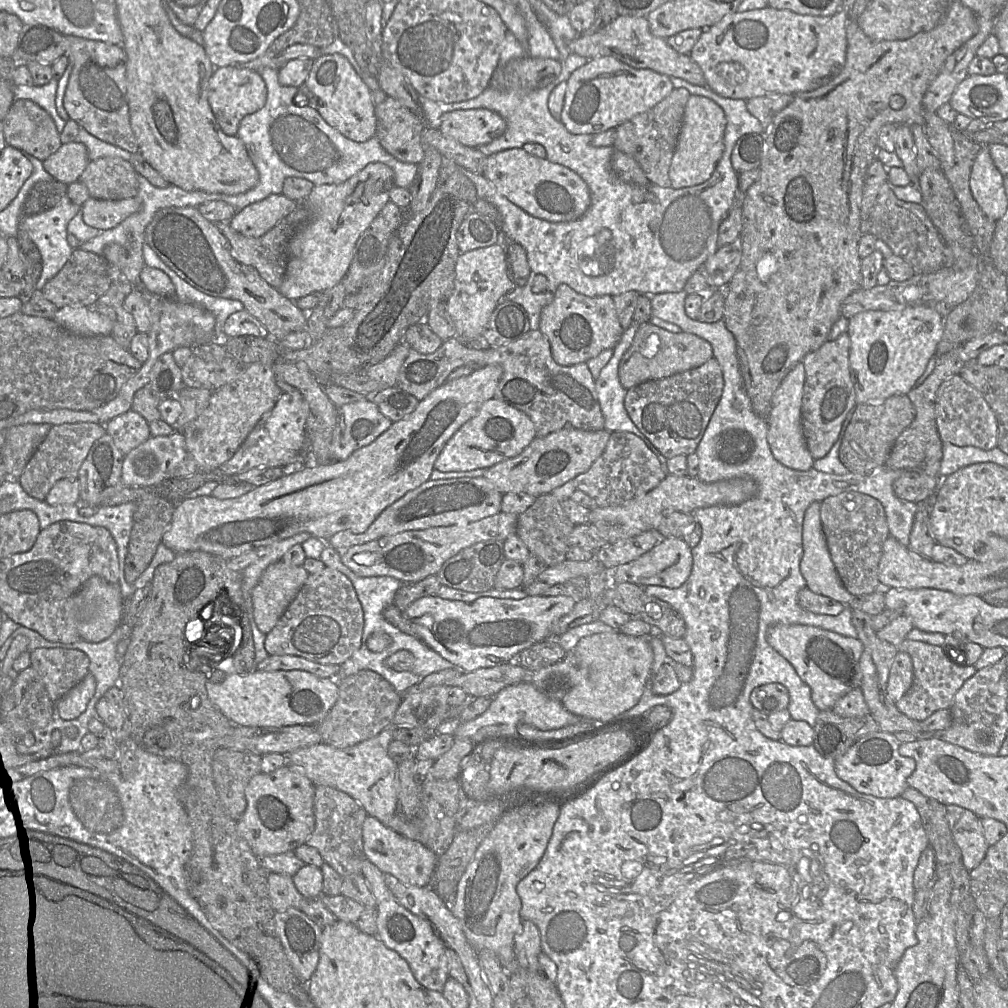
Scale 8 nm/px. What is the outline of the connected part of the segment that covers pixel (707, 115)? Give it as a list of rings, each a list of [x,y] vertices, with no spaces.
[[[690,96],[670,165],[671,187],[680,189],[695,186],[710,179],[724,152],[726,125],[725,113],[717,103],[704,96]]]

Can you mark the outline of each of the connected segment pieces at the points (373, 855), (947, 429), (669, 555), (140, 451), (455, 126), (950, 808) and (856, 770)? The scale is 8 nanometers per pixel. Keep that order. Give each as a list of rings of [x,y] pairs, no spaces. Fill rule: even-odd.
[[[369,815],[363,823],[362,836],[366,857],[383,873],[395,876],[406,885],[429,886],[431,884],[439,858],[432,850],[418,841],[402,836]]]
[[[960,375],[946,379],[935,398],[935,421],[943,443],[955,446],[974,446],[982,450],[997,447],[998,425],[995,415],[981,393],[965,382]]]
[[[682,537],[663,538],[639,558],[609,569],[612,569],[612,578],[616,583],[629,582],[641,587],[657,585],[678,588],[687,580],[692,570],[691,548]]]
[[[175,430],[169,436],[151,436],[146,442],[124,456],[122,485],[153,488],[165,480],[192,476],[199,471],[196,461],[187,450],[183,432]]]
[[[487,109],[454,110],[441,116],[439,131],[462,145],[478,147],[499,137],[506,129],[505,120],[496,112]]]
[[[946,805],[946,815],[953,839],[961,850],[964,867],[971,871],[984,859],[989,844],[983,835],[981,818],[958,805]]]
[[[881,730],[870,733],[835,760],[835,772],[841,780],[860,793],[878,798],[899,797],[908,788],[907,779],[916,768],[914,759],[899,754],[900,744],[893,733]]]

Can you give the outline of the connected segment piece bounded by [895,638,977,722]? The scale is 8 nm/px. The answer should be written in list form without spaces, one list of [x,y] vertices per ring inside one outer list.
[[[906,638],[896,648],[897,651],[908,653],[913,662],[912,685],[895,703],[896,707],[912,720],[921,722],[938,710],[950,709],[956,692],[977,671],[974,665],[958,665],[950,660],[941,646]]]

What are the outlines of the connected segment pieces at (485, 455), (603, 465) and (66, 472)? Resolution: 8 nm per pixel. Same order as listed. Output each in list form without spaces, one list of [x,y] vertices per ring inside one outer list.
[[[492,398],[448,440],[434,468],[441,472],[488,469],[519,455],[535,437],[534,424],[524,412]]]
[[[612,432],[604,452],[586,472],[575,477],[575,485],[577,489],[593,498],[598,506],[616,506],[652,490],[667,474],[661,468],[656,455],[647,447],[643,440],[630,432]]]
[[[75,423],[52,426],[48,435],[39,445],[23,473],[19,483],[31,497],[46,501],[46,496],[61,479],[77,479],[79,469],[85,461],[92,445],[107,433],[105,425],[99,423]]]

